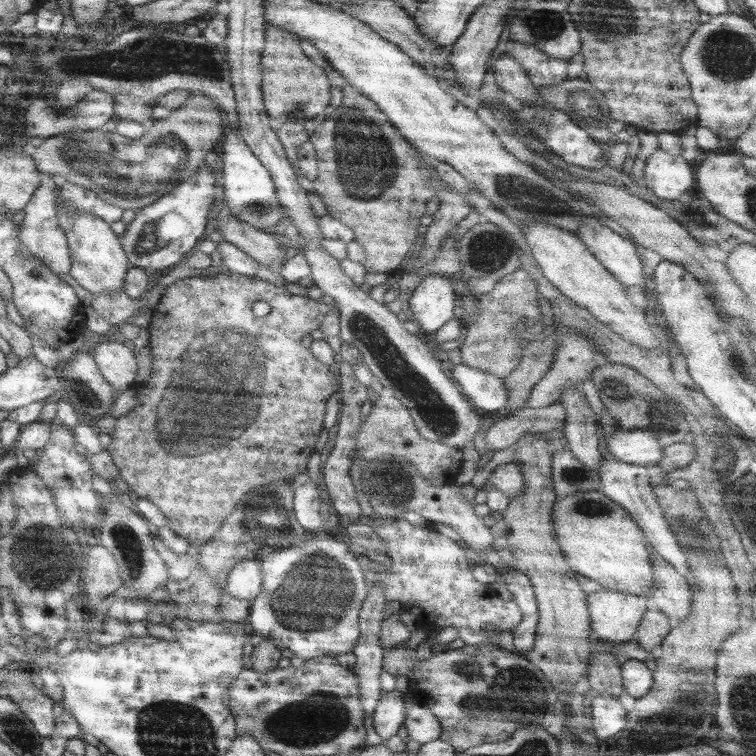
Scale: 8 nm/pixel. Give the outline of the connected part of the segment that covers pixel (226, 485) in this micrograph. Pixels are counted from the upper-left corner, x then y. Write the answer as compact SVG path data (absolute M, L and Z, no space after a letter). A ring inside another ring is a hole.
M223 265L218 266L218 270L220 271L218 274L207 273L205 276L201 274L199 278L186 278L170 284L164 292L164 296L160 298L160 302L153 308L152 317L147 326L149 347L152 351L151 375L145 382L135 385L136 396L138 396L136 404L132 410L115 419L114 430L109 434L111 443L107 446L108 454L113 458L113 462L119 470L118 478L124 480L136 496L155 504L166 516L167 526L178 536L182 536L189 546L195 546L198 549L204 548L207 542L214 538L222 526L222 520L225 520L228 514L234 510L234 506L244 498L244 494L250 492L250 488L260 488L266 484L272 486L273 482L276 485L280 482L290 482L296 474L306 472L308 458L310 458L312 450L315 450L314 444L318 440L316 434L320 434L320 430L322 430L322 418L325 417L324 410L326 410L327 400L330 395L339 390L339 377L335 368L319 362L308 348L304 348L301 341L304 334L319 328L324 317L333 308L338 307L336 303L328 299L315 301L310 297L294 296L284 287L272 286L262 280L250 282L250 278L230 273ZM257 300L264 300L271 306L271 311L264 319L259 319L252 311L252 304Z

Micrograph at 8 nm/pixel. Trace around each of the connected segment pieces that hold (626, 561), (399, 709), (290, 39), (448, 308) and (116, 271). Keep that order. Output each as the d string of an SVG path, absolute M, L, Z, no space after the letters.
M591 490L555 500L552 520L556 542L574 572L610 590L648 596L653 580L650 547L624 508Z
M397 690L388 691L373 713L374 729L384 742L396 735L405 722L404 696Z
M267 24L267 26L265 43L261 52L262 98L264 110L270 118L280 118L284 123L286 121L304 123L307 120L314 119L330 102L331 86L324 69L316 65L308 56L304 55L304 51L300 48L300 40L294 38L295 34L278 26L272 26L272 24Z
M428 275L412 292L406 312L420 324L421 333L432 334L454 318L456 298L457 294L446 277Z
M59 190L56 211L58 211L58 225L68 238L70 259L72 259L70 276L94 298L100 294L124 292L124 280L130 266L122 249L121 238L98 216L90 216L84 211L78 214L78 211L70 210L64 199L59 196Z

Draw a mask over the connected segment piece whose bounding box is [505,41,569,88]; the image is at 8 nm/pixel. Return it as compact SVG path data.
M512 41L512 49L505 54L521 65L532 84L538 88L568 80L566 67L569 61L551 57L536 45Z

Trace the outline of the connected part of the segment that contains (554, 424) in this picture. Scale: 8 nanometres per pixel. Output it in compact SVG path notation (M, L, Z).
M560 402L536 408L524 407L490 426L484 442L489 452L504 450L526 433L563 430L566 419L566 409Z

